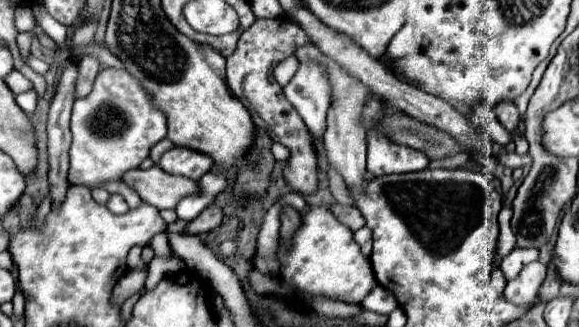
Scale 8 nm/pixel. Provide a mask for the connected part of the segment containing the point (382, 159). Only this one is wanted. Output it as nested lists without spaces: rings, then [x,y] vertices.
[[[371,99],[363,111],[363,123],[367,127],[367,171],[373,177],[389,173],[413,173],[427,169],[429,159],[419,151],[413,151],[403,145],[395,145],[377,133],[375,123],[381,117],[381,103]]]

